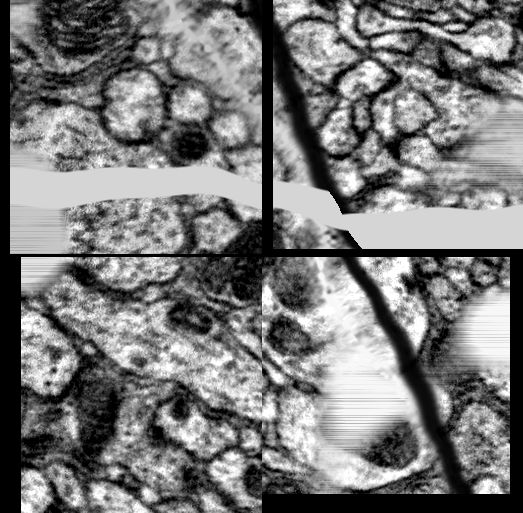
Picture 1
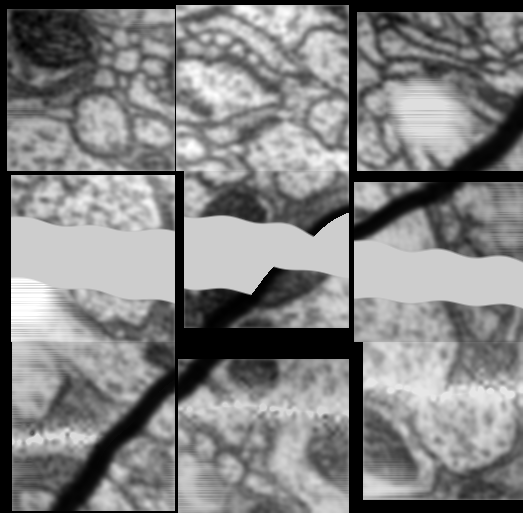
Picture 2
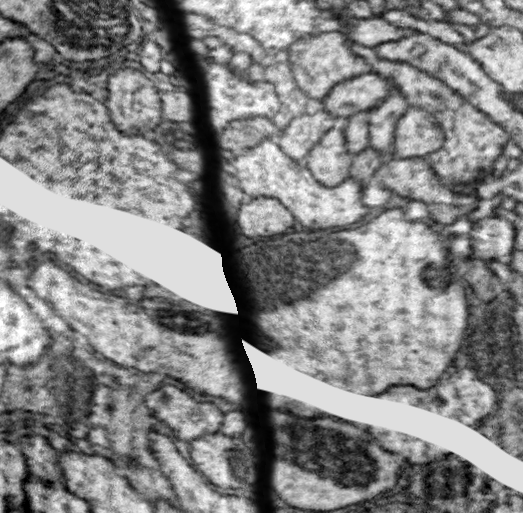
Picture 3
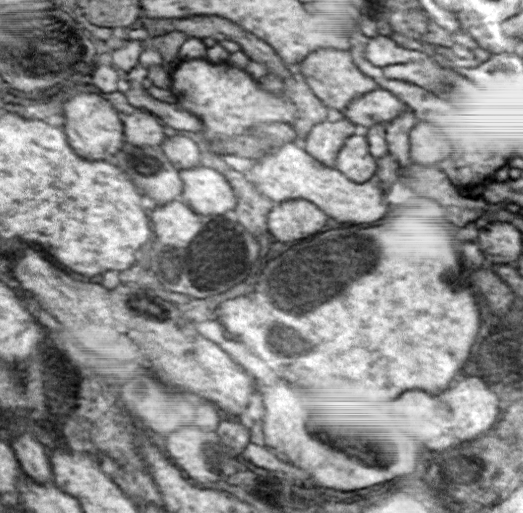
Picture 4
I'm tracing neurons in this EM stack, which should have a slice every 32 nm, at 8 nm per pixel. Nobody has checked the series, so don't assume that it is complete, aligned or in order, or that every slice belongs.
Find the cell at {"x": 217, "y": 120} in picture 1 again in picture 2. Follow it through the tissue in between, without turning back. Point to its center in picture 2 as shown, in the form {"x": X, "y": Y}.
{"x": 190, "y": 150}

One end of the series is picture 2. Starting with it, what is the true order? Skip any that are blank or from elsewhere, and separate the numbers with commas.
2, 1, 4, 3

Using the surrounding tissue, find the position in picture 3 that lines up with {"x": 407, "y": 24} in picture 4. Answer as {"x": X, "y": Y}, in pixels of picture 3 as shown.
{"x": 402, "y": 2}

